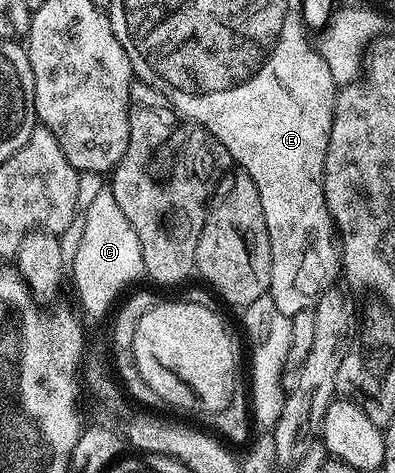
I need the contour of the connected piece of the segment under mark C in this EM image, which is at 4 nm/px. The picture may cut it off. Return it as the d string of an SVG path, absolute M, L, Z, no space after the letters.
M110 186L97 190L91 205L82 209L81 219L81 246L77 246L77 254L69 261L69 276L75 279L75 292L84 312L82 315L99 320L116 307L117 301L131 288L129 286L134 280L144 279L141 242L137 242L137 230L129 226L129 218L125 218L121 206L117 206L117 198L113 198Z

